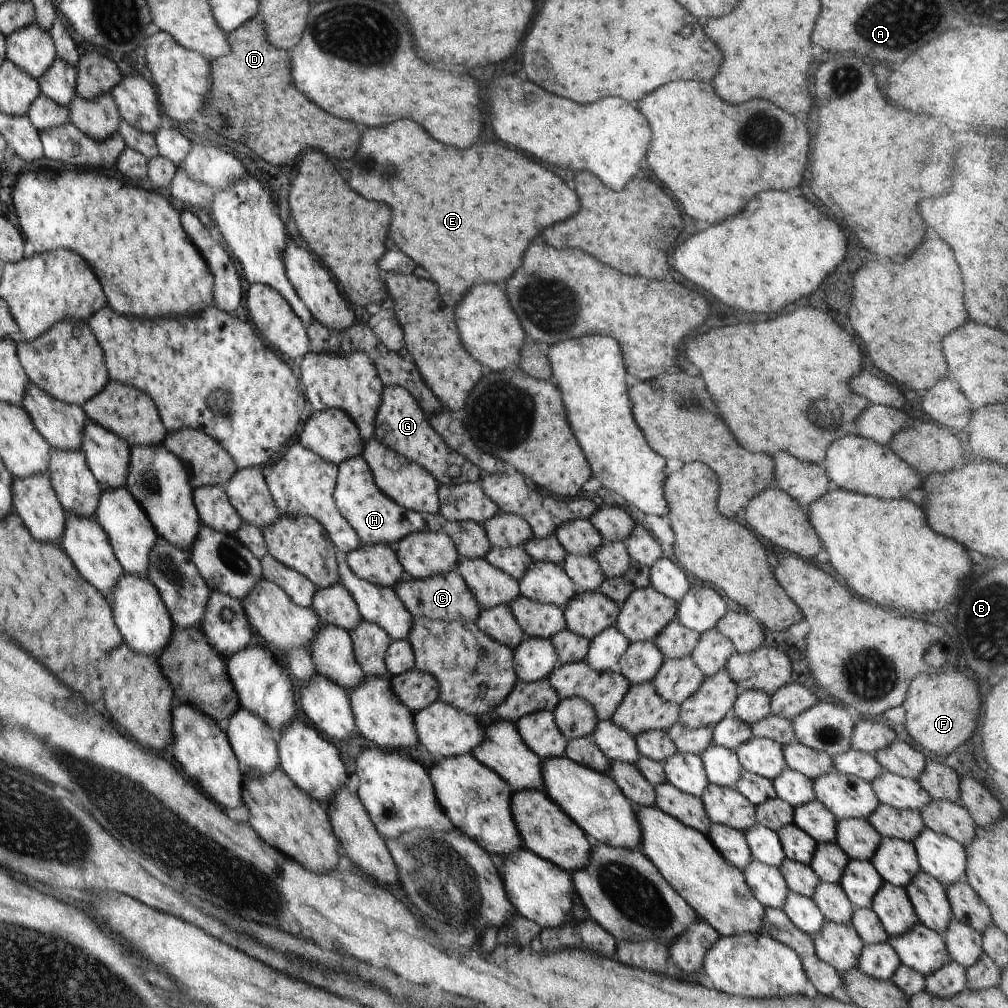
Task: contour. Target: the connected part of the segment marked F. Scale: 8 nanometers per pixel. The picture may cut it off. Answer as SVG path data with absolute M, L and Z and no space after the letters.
M944 672L934 676L918 674L908 688L904 708L906 708L904 726L914 744L945 758L960 744L970 740L978 726L980 718L978 684L960 672Z

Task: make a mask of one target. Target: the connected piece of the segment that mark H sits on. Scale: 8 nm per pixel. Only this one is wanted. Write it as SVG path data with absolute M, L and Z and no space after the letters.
M362 456L350 458L339 465L333 496L340 515L358 534L361 545L386 544L386 546L395 547L408 534L427 530L422 514L406 511L378 490L374 484L370 468Z

